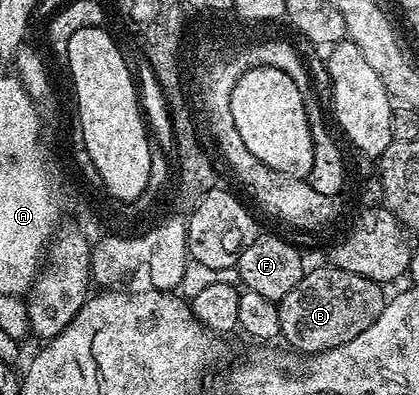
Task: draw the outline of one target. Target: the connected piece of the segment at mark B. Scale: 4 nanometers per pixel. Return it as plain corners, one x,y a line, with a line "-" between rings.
331,264
316,266
313,270
311,267
304,278
279,300
280,338
304,356
321,354
347,344
382,316
386,301
384,290
381,283
366,280
366,276
354,276
354,272
346,272

